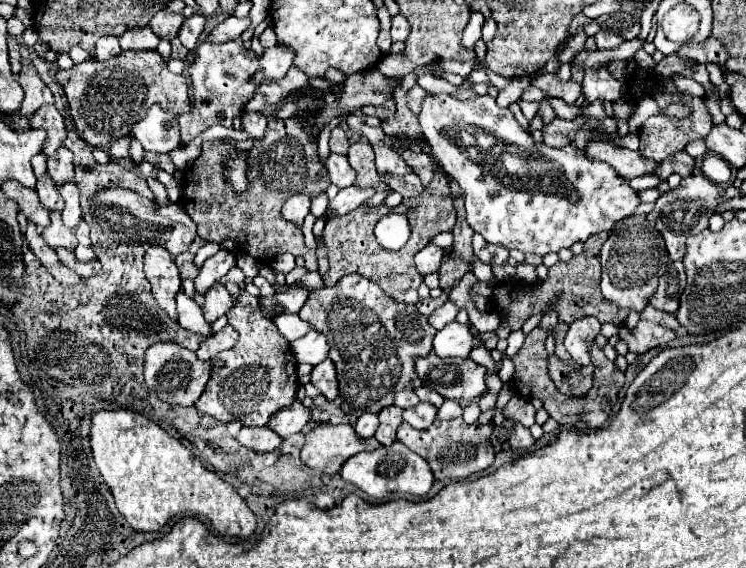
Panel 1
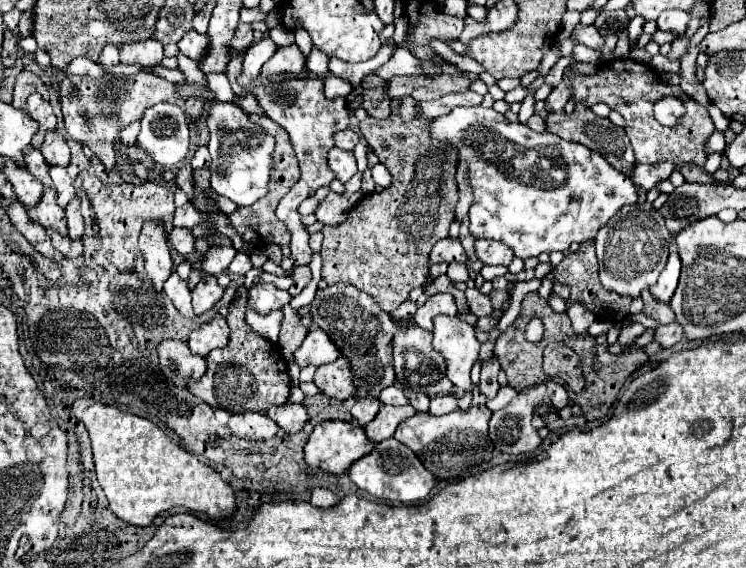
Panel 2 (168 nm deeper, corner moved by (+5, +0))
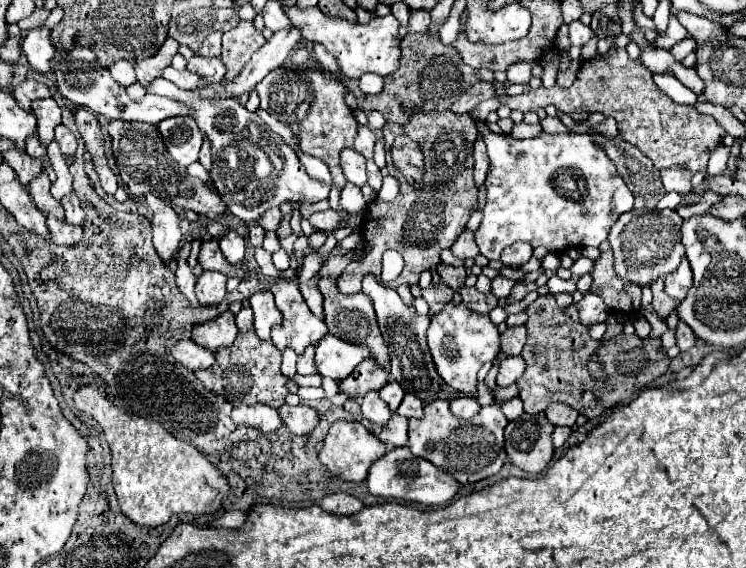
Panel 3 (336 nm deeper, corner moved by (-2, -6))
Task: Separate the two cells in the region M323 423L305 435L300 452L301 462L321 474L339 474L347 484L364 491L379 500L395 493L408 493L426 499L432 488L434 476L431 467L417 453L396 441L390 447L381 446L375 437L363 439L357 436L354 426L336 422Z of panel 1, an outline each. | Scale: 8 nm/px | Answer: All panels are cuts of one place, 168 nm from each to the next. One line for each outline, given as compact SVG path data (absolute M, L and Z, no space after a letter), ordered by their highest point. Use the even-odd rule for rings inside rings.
M323 423L305 435L300 459L316 472L334 476L339 474L341 466L351 456L376 451L381 446L375 437L358 437L354 426L350 424L333 423Z
M396 440L390 447L380 446L376 451L351 456L341 466L339 475L347 484L352 484L355 489L359 488L368 496L379 500L393 492L408 493L426 499L434 482L434 476L427 461Z

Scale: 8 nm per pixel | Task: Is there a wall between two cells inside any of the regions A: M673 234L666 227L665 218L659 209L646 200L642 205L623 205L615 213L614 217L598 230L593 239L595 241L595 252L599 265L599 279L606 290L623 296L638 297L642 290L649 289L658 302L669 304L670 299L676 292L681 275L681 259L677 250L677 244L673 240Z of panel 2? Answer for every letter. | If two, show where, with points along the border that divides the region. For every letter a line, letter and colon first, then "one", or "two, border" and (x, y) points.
A: two, border (672, 239), (668, 244), (666, 262), (649, 288)

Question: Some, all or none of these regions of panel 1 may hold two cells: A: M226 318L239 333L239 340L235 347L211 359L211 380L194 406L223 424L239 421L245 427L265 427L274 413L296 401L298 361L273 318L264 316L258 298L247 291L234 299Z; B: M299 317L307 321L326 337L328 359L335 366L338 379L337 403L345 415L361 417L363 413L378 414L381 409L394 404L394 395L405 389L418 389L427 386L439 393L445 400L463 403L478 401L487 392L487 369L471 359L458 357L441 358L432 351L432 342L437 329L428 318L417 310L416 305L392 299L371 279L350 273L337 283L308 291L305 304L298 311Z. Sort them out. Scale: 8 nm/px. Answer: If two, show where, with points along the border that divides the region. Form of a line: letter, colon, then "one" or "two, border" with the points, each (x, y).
A: one
B: two, border (431, 349), (426, 356), (421, 357), (414, 364), (422, 385)

